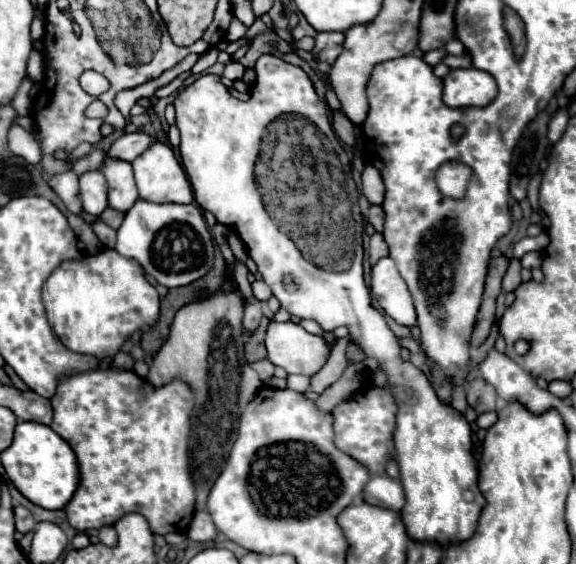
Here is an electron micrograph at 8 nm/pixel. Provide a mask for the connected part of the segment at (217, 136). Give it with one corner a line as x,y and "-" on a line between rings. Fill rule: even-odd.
264,54
258,58
254,72
257,82
246,102
234,98
214,74
200,76
174,100
176,124
182,134
180,156
194,188
194,198
204,210
212,212
218,222
236,230
248,254
258,264
262,280
270,286
282,308
298,318
316,320
326,332
346,326
362,352
378,360
378,368
386,374
386,386
398,406
394,448
406,494
402,522
406,524
408,536
418,542
438,542
440,546
448,546
454,540
466,540
474,534
480,512
486,506
486,498
478,488
478,464
472,454
470,424
462,412
436,396
434,386
420,368
402,360
402,346
388,328
384,316
372,306
370,292
364,284
360,234
356,234
352,268
344,272
326,272
310,264
296,244
280,232
266,212
256,188
254,166
260,154
260,140
266,126
284,112
306,116
332,140
334,150
344,150
332,126
328,128
326,104
320,100
314,84
300,66

